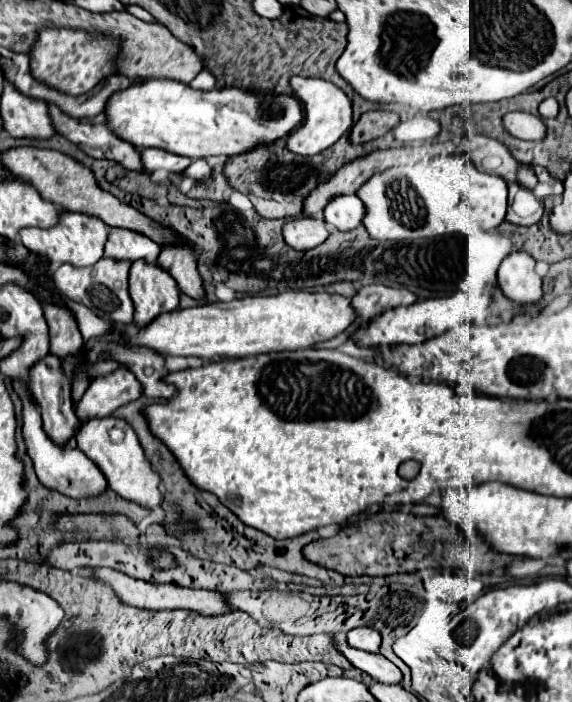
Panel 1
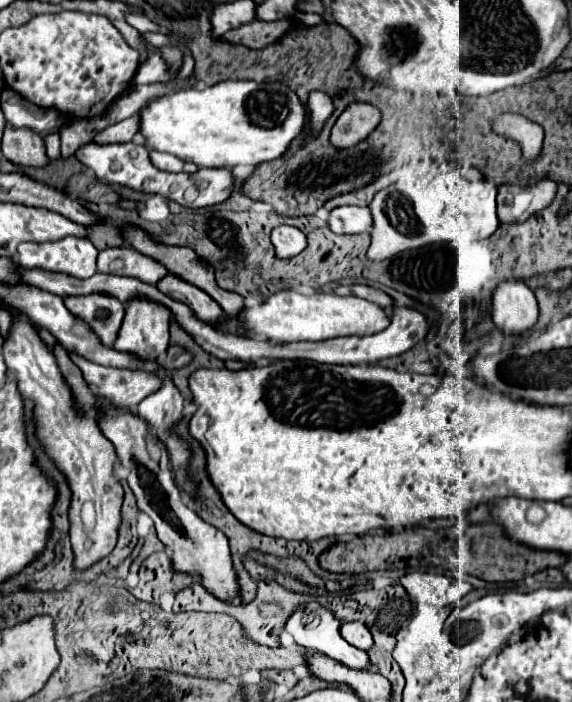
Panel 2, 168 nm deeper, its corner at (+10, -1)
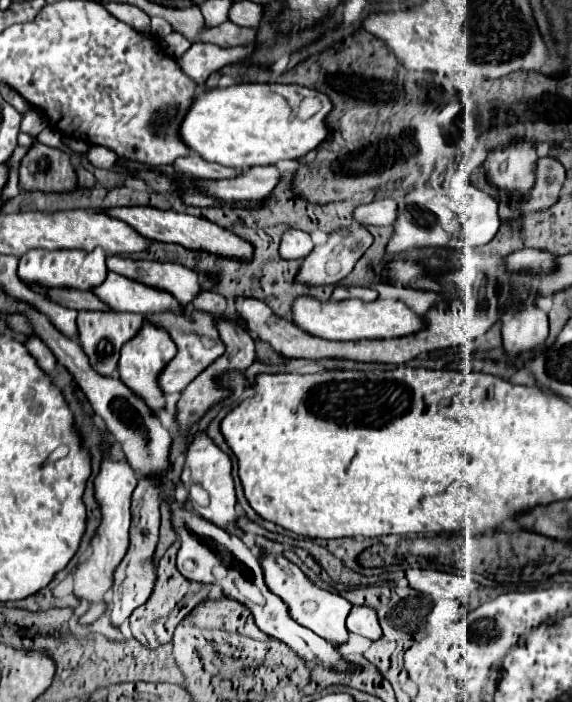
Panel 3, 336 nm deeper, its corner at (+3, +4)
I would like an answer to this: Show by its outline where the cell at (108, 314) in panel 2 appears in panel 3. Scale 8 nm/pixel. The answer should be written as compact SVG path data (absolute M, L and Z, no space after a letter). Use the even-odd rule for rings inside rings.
M79 312L77 316L77 328L79 328L79 344L83 352L87 354L93 370L97 374L111 376L117 370L119 362L119 350L129 338L135 338L137 332L143 326L143 316L141 314L131 314L131 312Z

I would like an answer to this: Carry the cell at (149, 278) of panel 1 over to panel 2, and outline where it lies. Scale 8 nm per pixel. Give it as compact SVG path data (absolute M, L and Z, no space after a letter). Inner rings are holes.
M130 299L126 303L126 315L122 329L114 347L118 351L132 351L142 359L162 359L168 347L168 327L170 327L170 309L162 303L154 303L150 299Z

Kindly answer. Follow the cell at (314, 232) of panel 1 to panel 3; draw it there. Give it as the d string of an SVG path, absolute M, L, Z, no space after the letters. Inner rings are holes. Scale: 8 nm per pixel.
M287 228L283 232L281 246L279 246L281 258L285 258L285 260L301 260L311 250L313 250L313 242L311 242L311 236L307 232L293 230L293 228Z

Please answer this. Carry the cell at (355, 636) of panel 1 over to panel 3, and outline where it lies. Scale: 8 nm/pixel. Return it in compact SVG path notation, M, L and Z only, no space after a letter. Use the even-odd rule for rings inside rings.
M353 606L347 616L347 630L369 640L381 638L381 626L377 622L377 614L369 606Z

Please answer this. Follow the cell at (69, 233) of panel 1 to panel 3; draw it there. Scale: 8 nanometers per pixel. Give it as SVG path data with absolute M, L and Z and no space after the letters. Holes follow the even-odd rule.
M101 248L93 252L83 250L29 250L19 260L17 276L27 286L43 286L43 288L75 288L83 292L91 292L93 286L99 286L107 276L105 254Z

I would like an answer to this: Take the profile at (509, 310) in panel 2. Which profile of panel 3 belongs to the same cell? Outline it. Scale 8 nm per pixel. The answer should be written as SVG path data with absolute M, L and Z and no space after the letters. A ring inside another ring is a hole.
M529 306L503 322L503 348L509 356L523 354L547 340L547 314L537 306Z

